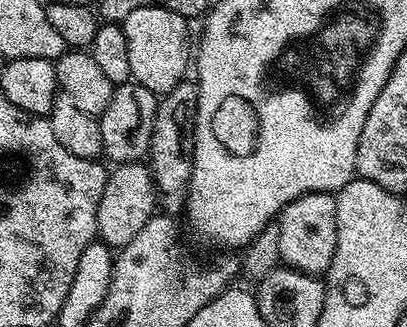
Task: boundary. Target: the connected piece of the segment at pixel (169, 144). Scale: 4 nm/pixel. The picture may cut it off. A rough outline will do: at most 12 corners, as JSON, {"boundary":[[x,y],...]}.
{"boundary":[[198,86],[158,102],[148,164],[159,194],[181,194],[194,162]]}

